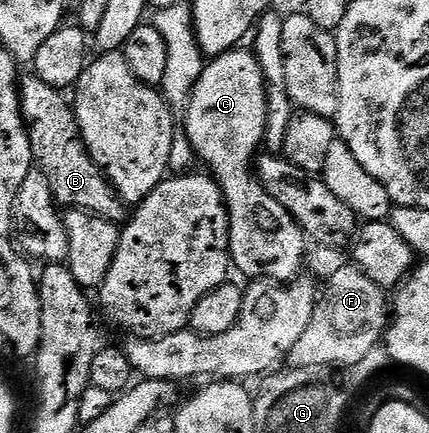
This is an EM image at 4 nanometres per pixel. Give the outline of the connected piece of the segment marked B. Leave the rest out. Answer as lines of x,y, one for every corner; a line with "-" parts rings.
37,76
23,77
20,82
22,119
30,131
30,147
37,169
48,180
55,203
62,208
87,210
109,222
121,223
124,203
106,179
102,169
94,163
82,139
74,107
61,90
44,84

